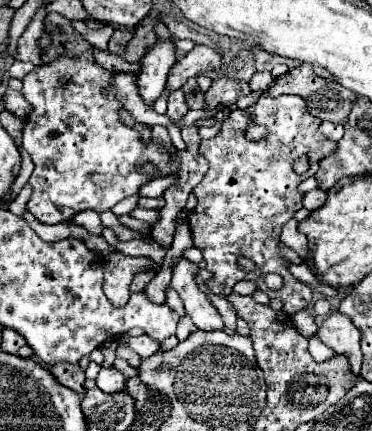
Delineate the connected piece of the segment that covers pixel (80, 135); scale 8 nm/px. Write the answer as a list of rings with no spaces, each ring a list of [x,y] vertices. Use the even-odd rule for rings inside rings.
[[[91,51],[83,53],[77,59],[59,57],[57,61],[35,67],[31,73],[23,77],[23,95],[31,103],[31,113],[25,121],[23,129],[23,149],[31,155],[35,163],[35,171],[29,179],[29,185],[33,189],[29,199],[29,211],[47,225],[69,221],[75,213],[83,209],[93,209],[97,213],[111,209],[121,199],[135,195],[143,183],[149,181],[147,175],[141,175],[135,171],[137,163],[153,163],[157,167],[157,175],[171,175],[175,173],[175,167],[169,163],[169,153],[149,141],[147,145],[141,141],[139,133],[125,127],[117,111],[121,109],[119,101],[113,97],[103,97],[101,91],[111,85],[113,73],[105,71],[93,61]]]

